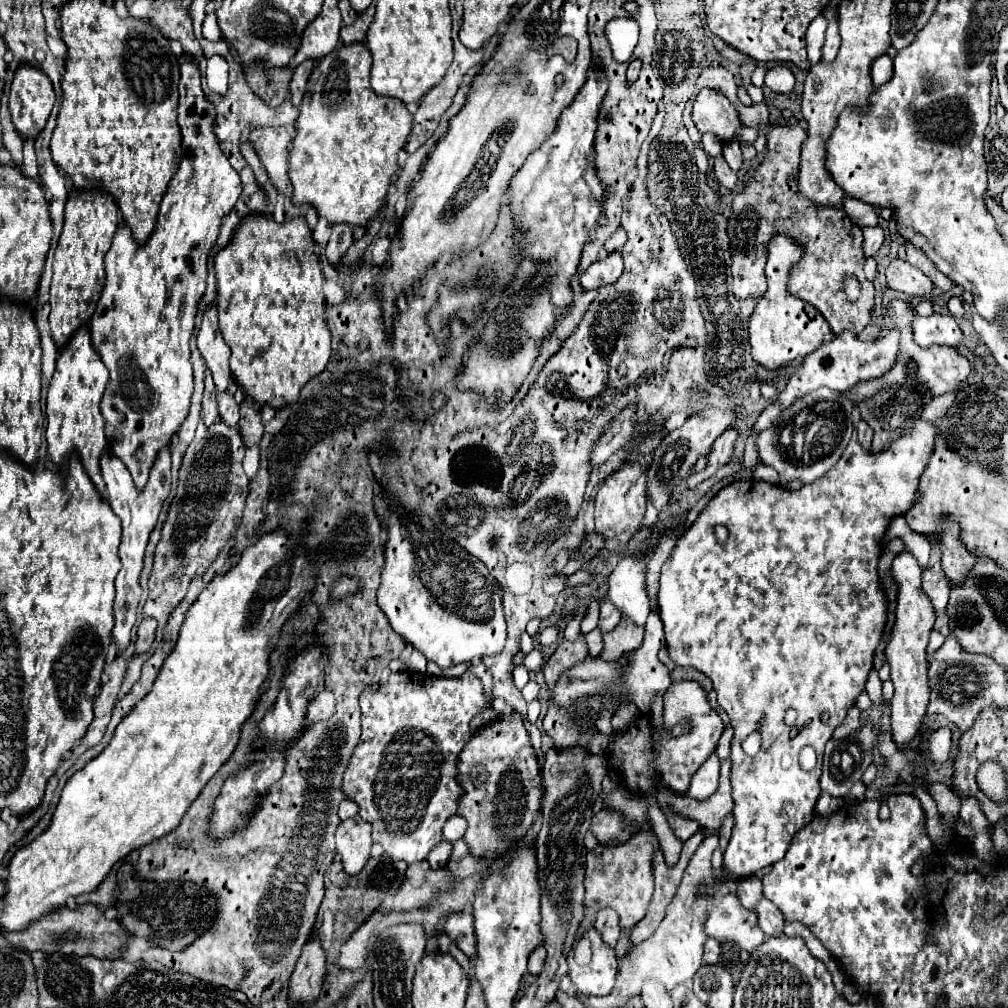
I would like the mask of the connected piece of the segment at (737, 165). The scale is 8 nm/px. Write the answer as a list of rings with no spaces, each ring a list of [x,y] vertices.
[[[739,143],[725,145],[725,147],[723,147],[723,157],[725,157],[725,161],[729,163],[729,167],[731,167],[733,171],[739,171],[739,169],[741,169],[741,165],[743,165],[743,153],[741,153]]]

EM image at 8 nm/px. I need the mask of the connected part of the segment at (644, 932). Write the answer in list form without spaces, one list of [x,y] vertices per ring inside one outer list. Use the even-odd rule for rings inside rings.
[[[697,831],[691,839],[687,839],[683,843],[683,851],[681,851],[681,859],[675,867],[667,867],[663,861],[663,853],[655,853],[655,893],[653,899],[649,903],[649,911],[643,917],[643,921],[639,925],[635,925],[635,929],[631,931],[629,943],[643,943],[645,939],[649,939],[655,929],[659,927],[659,923],[665,917],[665,909],[671,903],[671,897],[675,897],[675,889],[681,883],[683,871],[687,867],[687,861],[691,859],[691,855],[695,853],[695,849],[699,847],[699,843],[703,841],[703,831]]]

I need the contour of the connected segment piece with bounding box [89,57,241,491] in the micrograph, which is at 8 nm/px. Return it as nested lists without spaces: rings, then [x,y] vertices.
[[[185,57],[181,65],[177,113],[177,123],[183,137],[183,159],[161,201],[155,231],[145,245],[137,245],[125,225],[117,229],[113,245],[105,255],[107,281],[97,303],[97,311],[89,323],[91,343],[109,369],[109,383],[101,401],[109,449],[125,463],[139,491],[147,485],[151,465],[155,463],[159,451],[171,443],[171,437],[189,415],[189,403],[193,395],[189,339],[195,329],[197,305],[207,287],[207,257],[219,237],[221,219],[235,207],[241,193],[241,181],[219,149],[213,133],[215,109],[205,99],[199,69],[189,57]]]

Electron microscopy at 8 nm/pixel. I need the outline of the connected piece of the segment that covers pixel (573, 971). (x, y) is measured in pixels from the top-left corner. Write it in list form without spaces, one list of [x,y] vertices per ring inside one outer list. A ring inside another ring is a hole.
[[[593,927],[585,931],[585,937],[589,937],[591,941],[593,957],[587,965],[579,965],[575,963],[573,953],[571,953],[567,957],[569,977],[581,995],[609,995],[615,985],[615,975],[617,975],[615,949],[607,947],[601,935]]]

